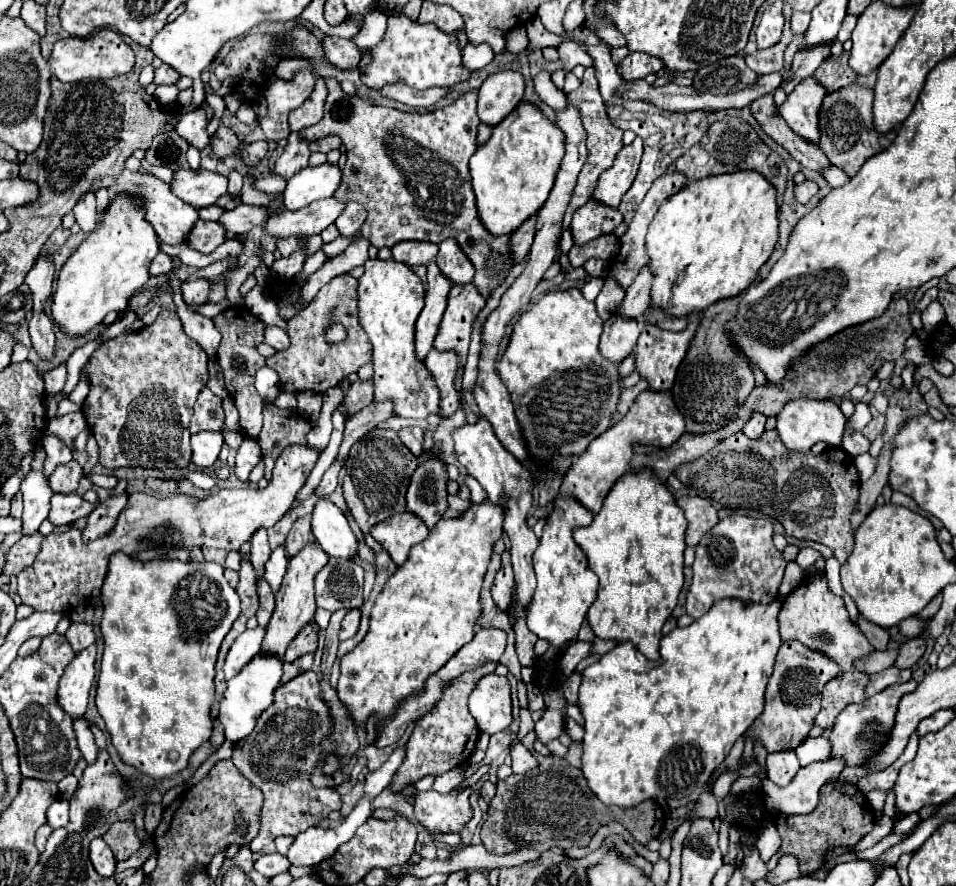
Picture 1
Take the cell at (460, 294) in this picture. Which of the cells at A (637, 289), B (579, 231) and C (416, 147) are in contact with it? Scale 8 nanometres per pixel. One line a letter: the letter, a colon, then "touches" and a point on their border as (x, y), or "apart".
A: apart
B: apart
C: touches (479, 291)

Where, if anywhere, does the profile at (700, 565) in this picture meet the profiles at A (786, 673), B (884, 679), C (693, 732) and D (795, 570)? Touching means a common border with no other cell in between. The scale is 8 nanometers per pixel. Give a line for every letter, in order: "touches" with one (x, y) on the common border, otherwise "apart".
A: apart
B: apart
C: touches (737, 598)
D: touches (781, 581)

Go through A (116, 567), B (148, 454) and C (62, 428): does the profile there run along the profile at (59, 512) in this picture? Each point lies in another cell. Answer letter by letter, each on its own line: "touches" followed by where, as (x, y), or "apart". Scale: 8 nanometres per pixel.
A: apart
B: apart
C: apart

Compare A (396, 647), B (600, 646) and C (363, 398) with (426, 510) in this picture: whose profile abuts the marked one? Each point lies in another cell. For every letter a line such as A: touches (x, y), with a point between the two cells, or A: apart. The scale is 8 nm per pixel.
A: touches (435, 523)
B: apart
C: apart

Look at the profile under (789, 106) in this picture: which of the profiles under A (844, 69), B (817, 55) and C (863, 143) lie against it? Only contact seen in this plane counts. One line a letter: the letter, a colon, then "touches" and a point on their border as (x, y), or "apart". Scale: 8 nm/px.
A: touches (819, 83)
B: touches (799, 82)
C: touches (818, 117)

